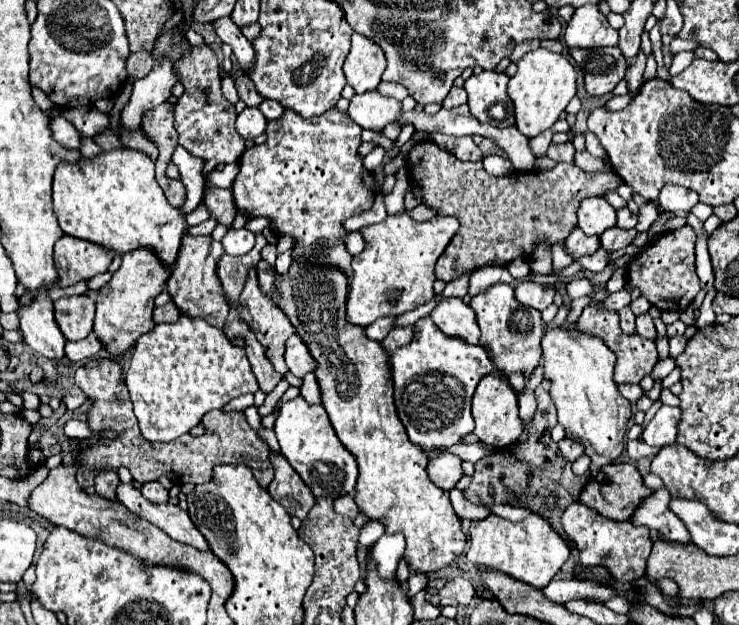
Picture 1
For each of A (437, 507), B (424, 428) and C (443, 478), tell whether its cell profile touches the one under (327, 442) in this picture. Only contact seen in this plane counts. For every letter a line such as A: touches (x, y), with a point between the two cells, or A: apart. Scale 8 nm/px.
A: touches (344, 445)
B: apart
C: apart

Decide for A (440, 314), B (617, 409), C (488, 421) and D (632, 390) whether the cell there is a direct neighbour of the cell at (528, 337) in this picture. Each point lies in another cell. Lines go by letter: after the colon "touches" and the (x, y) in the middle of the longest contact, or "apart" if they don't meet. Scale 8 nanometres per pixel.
A: touches (477, 323)
B: touches (540, 347)
C: touches (500, 374)
D: apart

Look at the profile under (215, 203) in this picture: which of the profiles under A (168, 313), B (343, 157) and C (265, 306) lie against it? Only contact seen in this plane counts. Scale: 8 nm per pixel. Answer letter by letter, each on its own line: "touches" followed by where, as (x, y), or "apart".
A: apart
B: touches (233, 199)
C: apart

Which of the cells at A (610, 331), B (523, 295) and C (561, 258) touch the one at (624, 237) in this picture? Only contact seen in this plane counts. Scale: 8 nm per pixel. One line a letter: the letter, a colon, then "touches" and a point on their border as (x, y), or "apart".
A: apart
B: apart
C: apart

